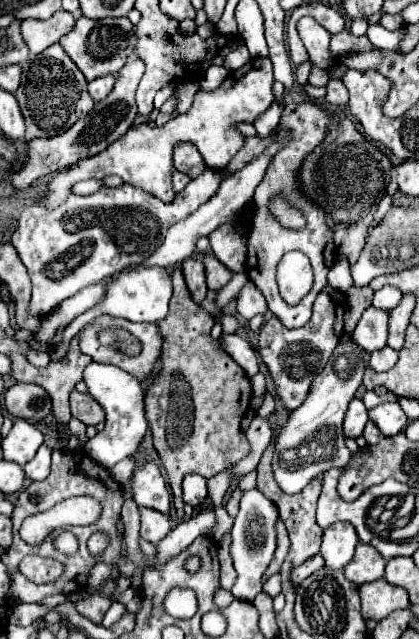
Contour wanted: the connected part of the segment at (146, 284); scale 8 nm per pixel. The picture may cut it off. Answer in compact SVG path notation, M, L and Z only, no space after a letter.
M129 266L129 268L123 268L121 272L117 272L115 276L111 276L107 280L107 288L105 288L105 294L103 298L93 306L89 308L87 312L83 312L81 316L77 316L65 330L65 342L63 346L55 346L53 350L49 350L51 358L63 358L65 352L67 352L67 346L69 346L69 340L85 326L89 324L91 320L107 314L107 316L119 316L119 318L125 318L125 320L131 320L131 322L159 322L163 320L163 316L167 316L167 306L169 306L169 298L171 298L171 276L169 276L169 270L167 268L161 268L161 266Z

